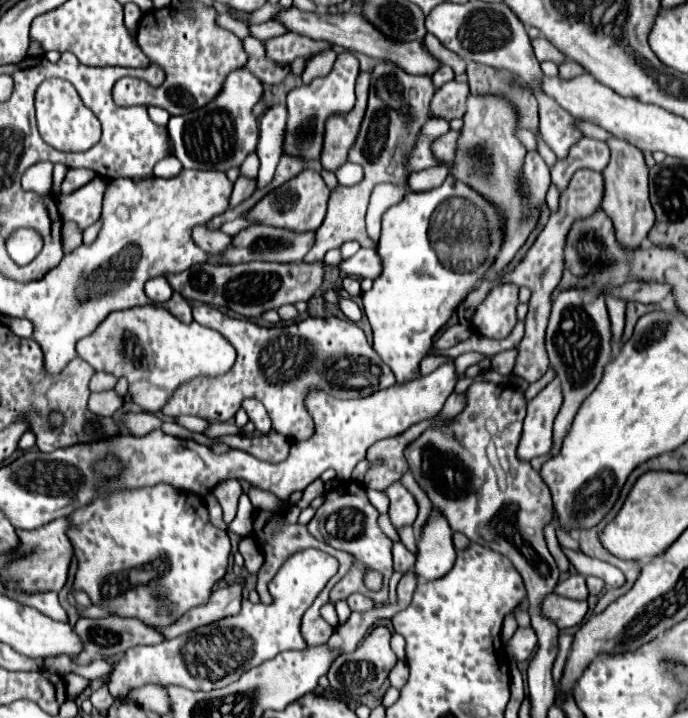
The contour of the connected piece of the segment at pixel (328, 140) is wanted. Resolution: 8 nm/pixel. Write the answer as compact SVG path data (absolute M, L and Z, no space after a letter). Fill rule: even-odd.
M360 71L356 79L356 103L348 115L332 115L328 119L328 127L324 127L324 151L320 153L322 167L328 171L336 171L342 163L346 163L348 151L356 141L368 99L370 73Z

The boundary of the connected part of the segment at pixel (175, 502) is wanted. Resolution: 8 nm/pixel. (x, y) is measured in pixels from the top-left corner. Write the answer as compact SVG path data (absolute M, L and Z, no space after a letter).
M168 483L118 493L108 491L66 519L70 521L66 535L78 559L74 585L86 591L94 605L108 609L112 615L136 617L150 627L170 625L188 609L206 603L216 581L226 575L230 557L228 531L222 531L210 523L206 503L200 495L180 491Z

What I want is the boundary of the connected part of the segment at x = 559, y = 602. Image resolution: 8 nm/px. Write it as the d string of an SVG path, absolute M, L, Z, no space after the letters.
M550 593L542 603L542 611L560 629L568 629L568 627L574 627L574 625L582 623L582 619L588 611L588 603L586 601L574 601L574 599Z

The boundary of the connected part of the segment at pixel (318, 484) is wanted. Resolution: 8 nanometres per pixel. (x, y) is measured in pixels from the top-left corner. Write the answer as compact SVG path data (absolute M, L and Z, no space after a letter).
M316 479L314 483L310 483L310 485L306 487L304 497L302 497L302 499L300 499L296 505L300 505L302 509L304 509L304 507L308 507L308 505L310 505L310 501L312 501L314 497L322 495L322 491L324 491L324 483L322 483L322 479Z

